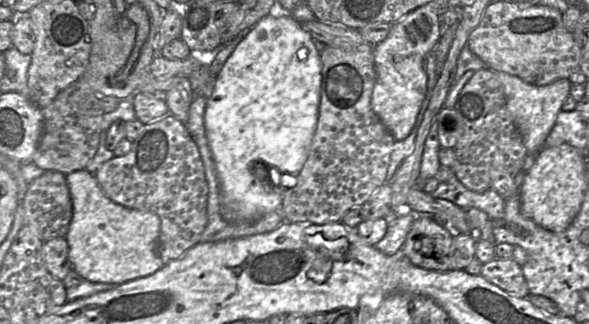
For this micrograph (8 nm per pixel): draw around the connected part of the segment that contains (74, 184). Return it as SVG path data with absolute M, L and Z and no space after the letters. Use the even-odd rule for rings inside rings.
M85 169L67 174L66 182L73 214L65 239L73 270L83 279L121 285L149 276L164 265L156 249L161 225L156 214L112 202L103 193L94 174Z

